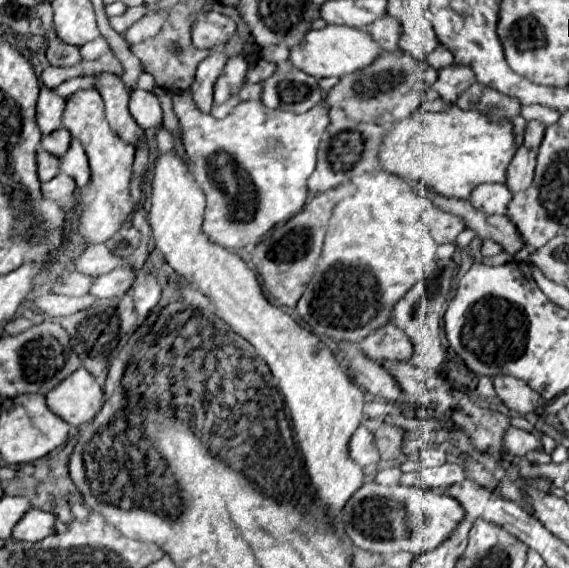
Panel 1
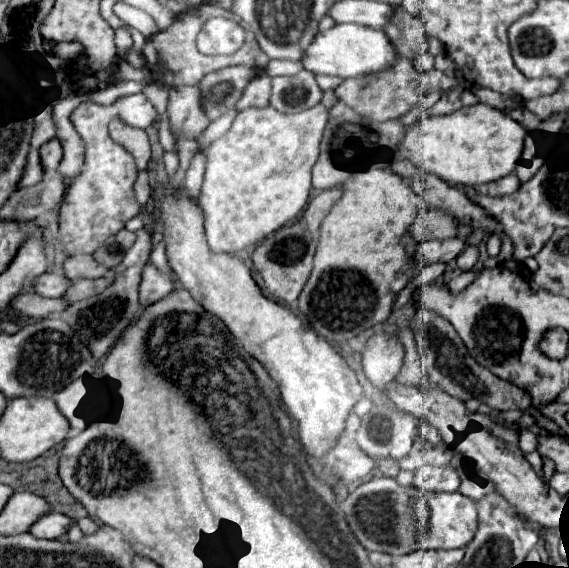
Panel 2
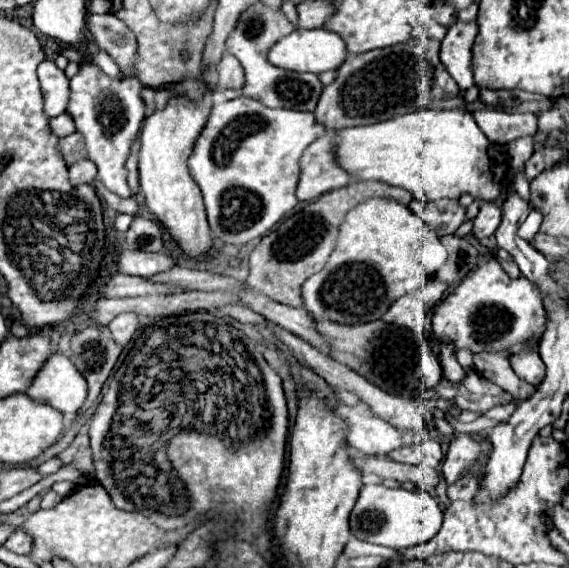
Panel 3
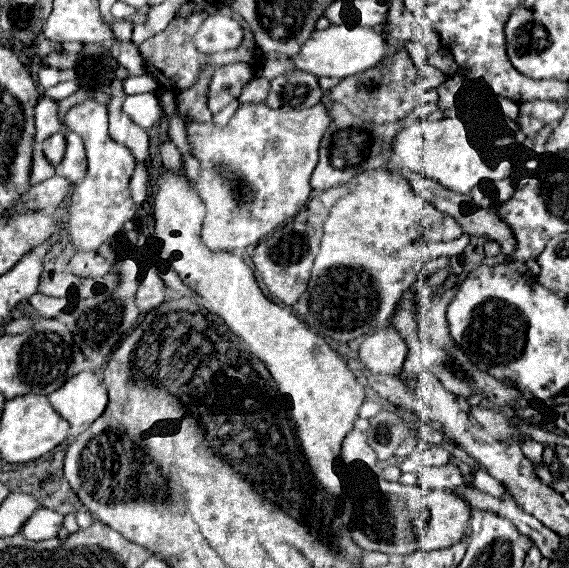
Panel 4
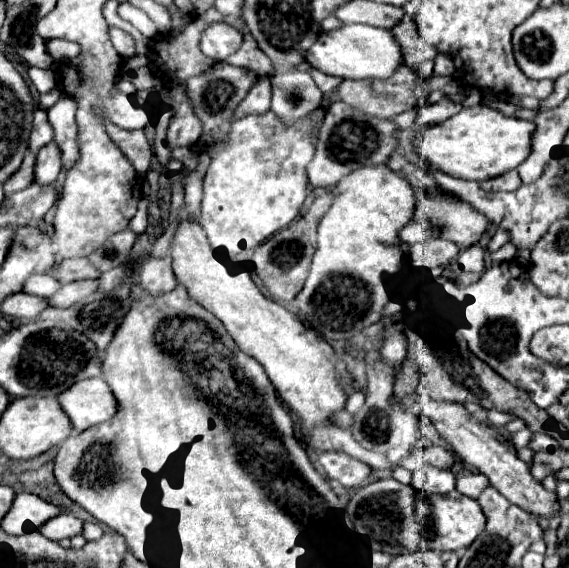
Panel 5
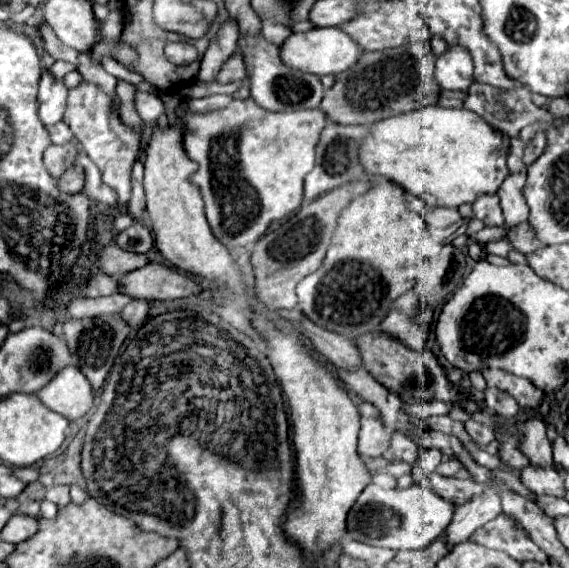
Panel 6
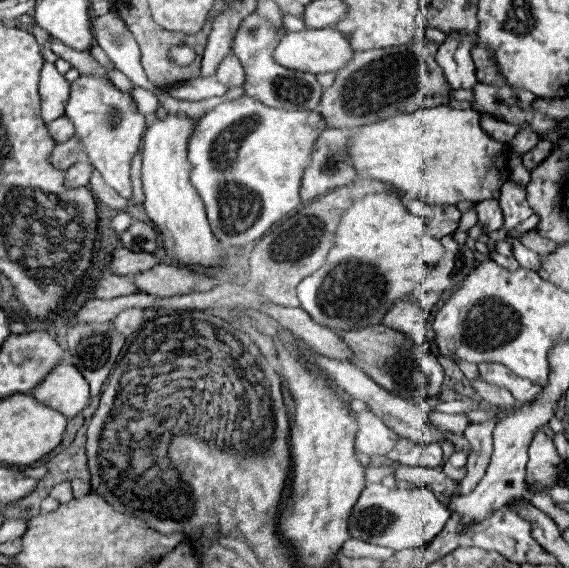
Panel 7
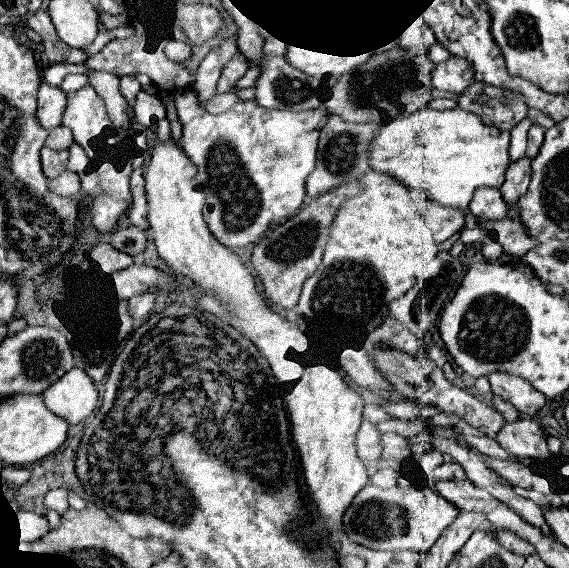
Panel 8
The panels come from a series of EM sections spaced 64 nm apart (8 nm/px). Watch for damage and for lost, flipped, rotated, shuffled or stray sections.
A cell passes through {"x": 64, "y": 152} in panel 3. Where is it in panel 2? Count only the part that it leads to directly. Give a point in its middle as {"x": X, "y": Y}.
{"x": 33, "y": 173}

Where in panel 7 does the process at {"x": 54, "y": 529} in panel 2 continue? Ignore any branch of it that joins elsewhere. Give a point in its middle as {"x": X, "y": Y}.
{"x": 12, "y": 530}

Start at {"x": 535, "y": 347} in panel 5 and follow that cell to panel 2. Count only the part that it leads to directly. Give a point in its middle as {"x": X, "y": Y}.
{"x": 555, "y": 344}

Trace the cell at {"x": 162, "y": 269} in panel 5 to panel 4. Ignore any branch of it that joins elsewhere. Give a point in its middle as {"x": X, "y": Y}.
{"x": 152, "y": 292}

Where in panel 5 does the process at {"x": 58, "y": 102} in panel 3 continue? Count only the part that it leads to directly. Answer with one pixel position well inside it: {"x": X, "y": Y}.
{"x": 42, "y": 136}

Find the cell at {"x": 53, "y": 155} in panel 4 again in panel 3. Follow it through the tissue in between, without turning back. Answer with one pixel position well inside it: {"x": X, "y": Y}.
{"x": 62, "y": 126}

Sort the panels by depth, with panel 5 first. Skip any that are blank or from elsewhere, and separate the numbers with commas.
5, 2, 4, 1, 8, 6, 7, 3

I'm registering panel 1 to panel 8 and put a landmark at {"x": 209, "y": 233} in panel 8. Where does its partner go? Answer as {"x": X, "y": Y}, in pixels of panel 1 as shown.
{"x": 209, "y": 233}

